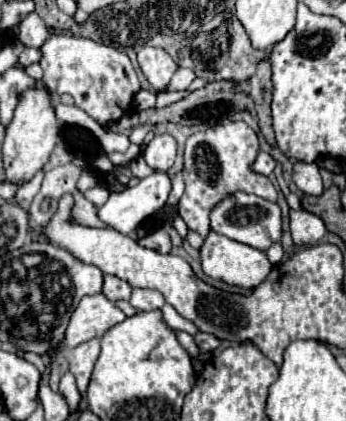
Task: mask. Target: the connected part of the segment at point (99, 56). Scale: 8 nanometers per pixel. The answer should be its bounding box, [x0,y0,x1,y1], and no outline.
[40,34,140,126]

